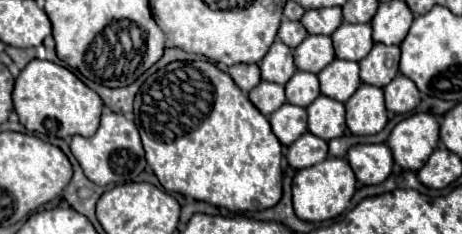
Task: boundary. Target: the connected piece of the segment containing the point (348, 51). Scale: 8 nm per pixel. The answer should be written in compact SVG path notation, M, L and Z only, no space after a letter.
M343 23L333 35L333 49L337 59L349 59L349 61L361 61L373 47L371 39L371 25L353 25Z

